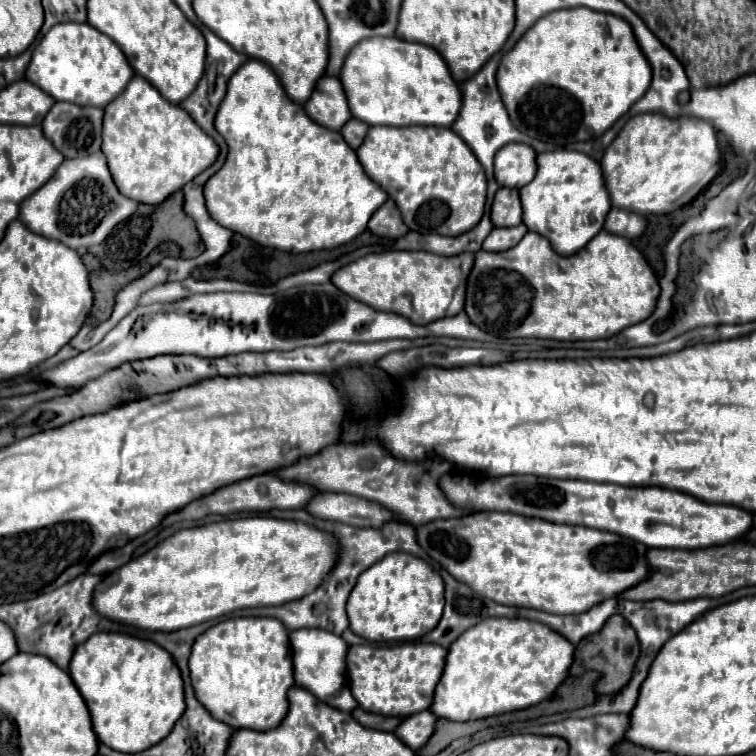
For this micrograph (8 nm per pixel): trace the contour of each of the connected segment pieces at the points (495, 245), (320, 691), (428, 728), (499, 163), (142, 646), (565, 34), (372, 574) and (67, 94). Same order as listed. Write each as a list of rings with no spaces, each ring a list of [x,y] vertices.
[[[511,226],[511,228],[493,228],[493,232],[485,238],[483,250],[487,252],[505,252],[519,244],[519,240],[527,234],[527,226]]]
[[[301,630],[301,632],[291,632],[291,648],[293,648],[293,668],[295,668],[295,684],[299,688],[305,688],[307,692],[311,692],[317,700],[343,710],[343,712],[353,712],[353,708],[357,708],[357,700],[351,694],[351,684],[347,678],[347,652],[349,652],[349,644],[333,634],[333,632],[325,632],[325,630]]]
[[[431,710],[413,714],[399,724],[399,728],[395,730],[395,736],[399,736],[399,740],[403,740],[409,748],[421,750],[427,744],[427,740],[433,736],[435,722],[437,722],[437,716]]]
[[[513,142],[501,148],[501,152],[495,156],[495,178],[499,186],[523,188],[529,184],[537,172],[535,156],[535,150],[521,142]]]
[[[123,632],[93,634],[73,654],[69,674],[85,698],[97,738],[117,752],[143,752],[159,744],[185,712],[181,672],[171,654],[151,640]]]
[[[589,8],[557,10],[537,20],[537,24],[525,32],[513,50],[503,56],[497,70],[497,86],[513,124],[521,132],[529,132],[531,138],[565,144],[601,136],[647,92],[649,84],[651,64],[645,58],[629,22],[615,14],[595,12]]]
[[[393,552],[359,576],[347,600],[349,628],[369,642],[417,640],[441,620],[443,604],[443,578],[425,560]]]
[[[63,22],[53,26],[33,50],[31,64],[25,78],[53,96],[57,102],[89,104],[105,108],[115,96],[119,96],[127,82],[133,78],[133,68],[129,66],[121,48],[103,32],[83,22]]]

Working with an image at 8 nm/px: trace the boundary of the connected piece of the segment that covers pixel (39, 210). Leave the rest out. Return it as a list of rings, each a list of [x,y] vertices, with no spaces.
[[[95,152],[93,156],[65,160],[43,188],[21,204],[19,218],[29,230],[77,250],[101,244],[119,222],[127,220],[137,210],[137,206],[135,200],[117,190],[105,154]]]

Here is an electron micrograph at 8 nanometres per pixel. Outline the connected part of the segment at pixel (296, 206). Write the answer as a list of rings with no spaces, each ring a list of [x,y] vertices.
[[[247,60],[231,76],[225,102],[221,102],[215,118],[215,128],[225,138],[229,154],[223,168],[205,184],[209,214],[221,226],[261,246],[295,254],[337,248],[359,236],[373,212],[387,200],[387,194],[365,174],[357,154],[347,146],[343,136],[307,118],[303,106],[289,100],[279,78],[265,62]]]

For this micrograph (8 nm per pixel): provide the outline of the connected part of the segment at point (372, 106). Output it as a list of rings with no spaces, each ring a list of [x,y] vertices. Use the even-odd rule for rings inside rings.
[[[369,38],[345,58],[341,82],[351,114],[369,126],[451,126],[461,110],[461,90],[439,52],[399,38]]]

